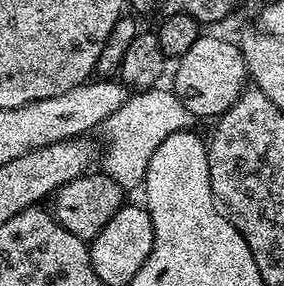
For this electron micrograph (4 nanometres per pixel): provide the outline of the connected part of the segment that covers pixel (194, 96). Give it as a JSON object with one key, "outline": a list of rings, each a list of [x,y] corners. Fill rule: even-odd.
{"outline":[[[201,34],[185,54],[178,57],[175,68],[173,91],[195,118],[211,116],[218,118],[237,102],[237,98],[248,87],[249,77],[243,51],[233,39],[222,40],[219,36]]]}

